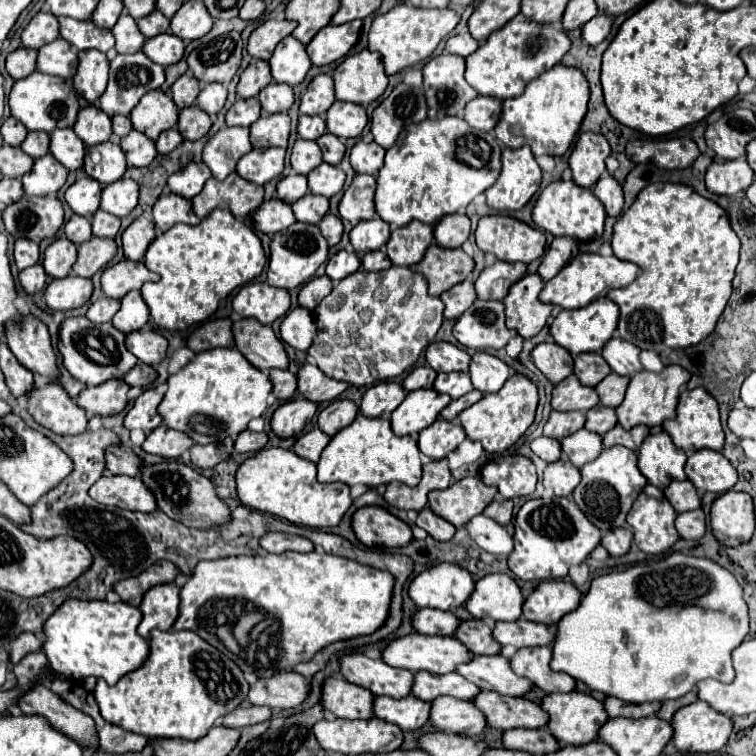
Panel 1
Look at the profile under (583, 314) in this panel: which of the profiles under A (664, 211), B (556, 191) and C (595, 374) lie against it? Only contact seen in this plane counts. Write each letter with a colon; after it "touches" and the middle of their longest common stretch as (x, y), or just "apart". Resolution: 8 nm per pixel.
A: touches (618, 311)
B: apart
C: touches (587, 351)

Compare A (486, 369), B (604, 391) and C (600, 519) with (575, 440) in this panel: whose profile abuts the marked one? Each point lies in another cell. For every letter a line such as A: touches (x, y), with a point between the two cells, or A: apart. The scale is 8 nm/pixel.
A: apart
B: apart
C: touches (592, 459)

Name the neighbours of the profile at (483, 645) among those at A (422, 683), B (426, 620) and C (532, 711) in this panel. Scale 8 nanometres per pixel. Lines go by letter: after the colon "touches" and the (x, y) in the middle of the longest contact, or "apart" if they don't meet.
A: apart
B: touches (457, 628)
C: apart

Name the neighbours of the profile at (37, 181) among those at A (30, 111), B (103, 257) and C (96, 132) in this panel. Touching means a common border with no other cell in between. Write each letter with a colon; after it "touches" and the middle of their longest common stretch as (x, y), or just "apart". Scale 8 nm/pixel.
A: apart
B: apart
C: apart

